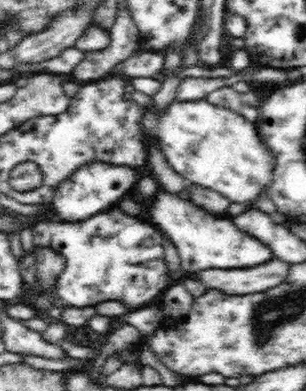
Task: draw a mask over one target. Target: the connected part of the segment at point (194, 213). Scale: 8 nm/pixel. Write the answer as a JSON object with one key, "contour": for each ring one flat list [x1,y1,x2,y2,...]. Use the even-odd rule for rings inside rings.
{"contour":[[156,191,153,203,147,207,151,224,156,226,173,242,181,257,181,269,170,272,173,281,175,277,194,275,204,269,248,268,265,263,271,259,271,251,257,241,255,237,243,233,236,224,227,219,217,219,212,212,205,211,191,199,181,199,177,194,167,191]]}

